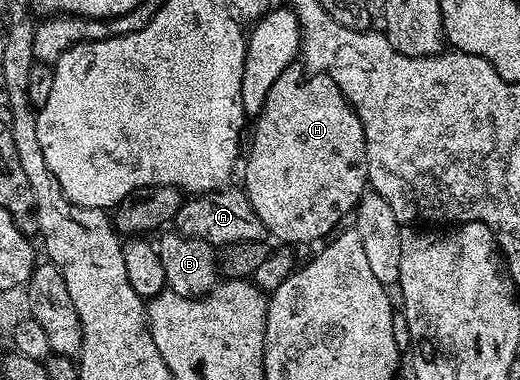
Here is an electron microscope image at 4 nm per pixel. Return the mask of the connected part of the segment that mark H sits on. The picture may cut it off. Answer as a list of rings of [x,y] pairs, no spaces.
[[[301,62],[283,67],[280,77],[271,79],[265,91],[266,100],[254,127],[250,156],[244,159],[247,200],[266,227],[267,236],[275,235],[279,244],[297,245],[325,240],[339,226],[337,223],[353,212],[362,194],[368,190],[364,125],[336,81],[327,75],[307,74]]]

